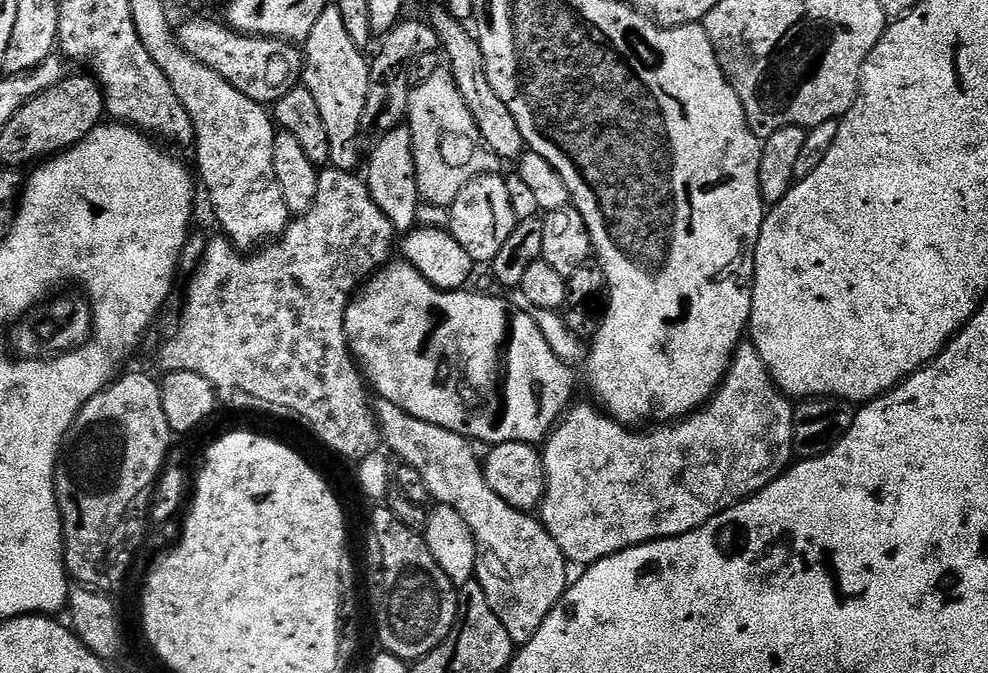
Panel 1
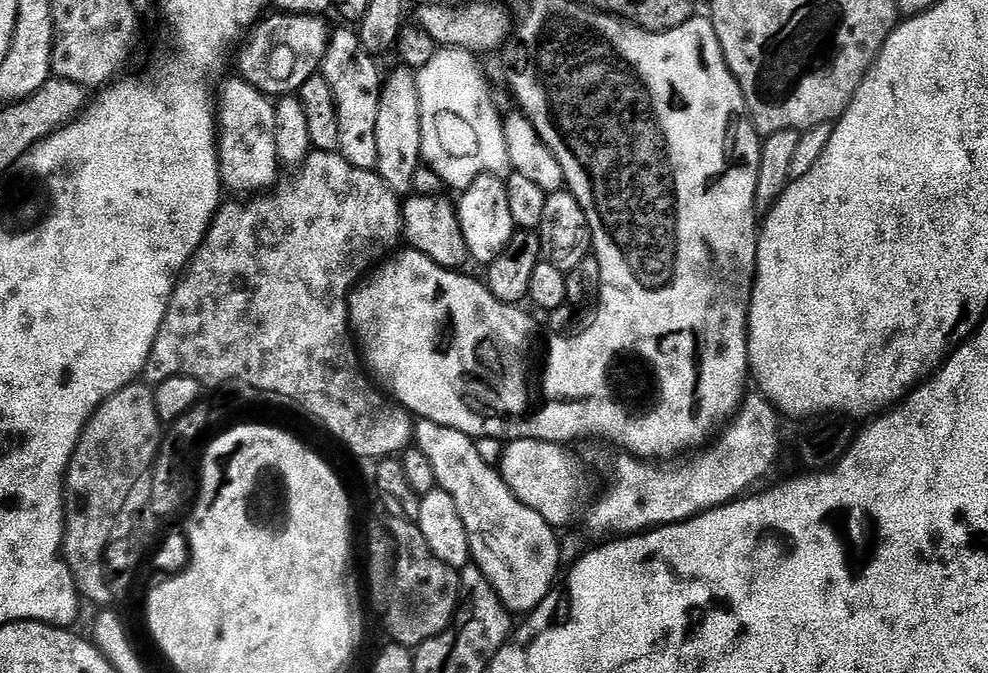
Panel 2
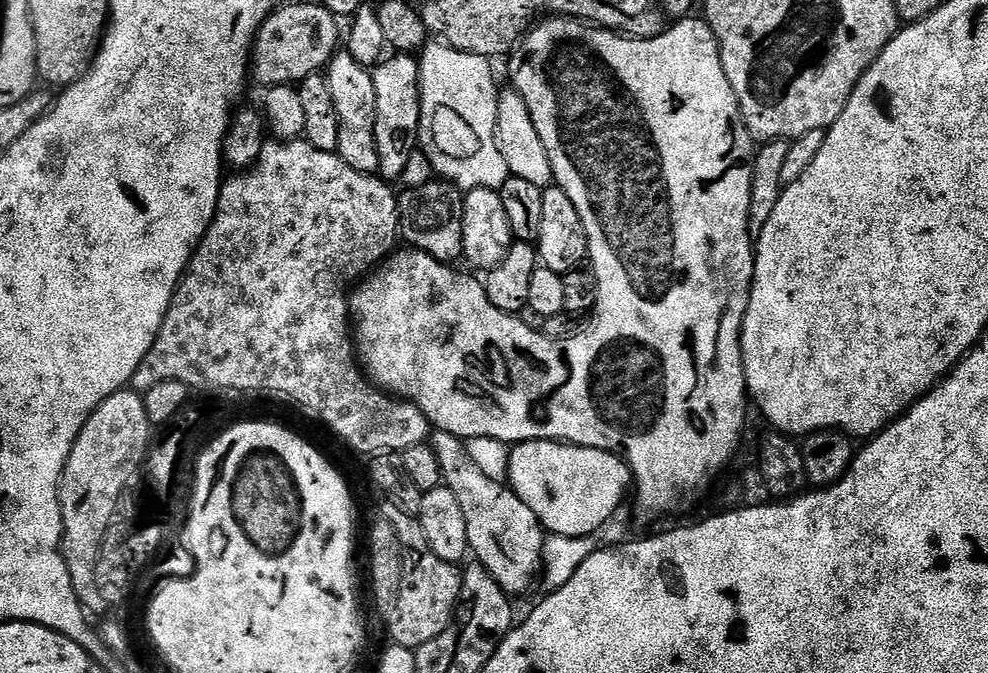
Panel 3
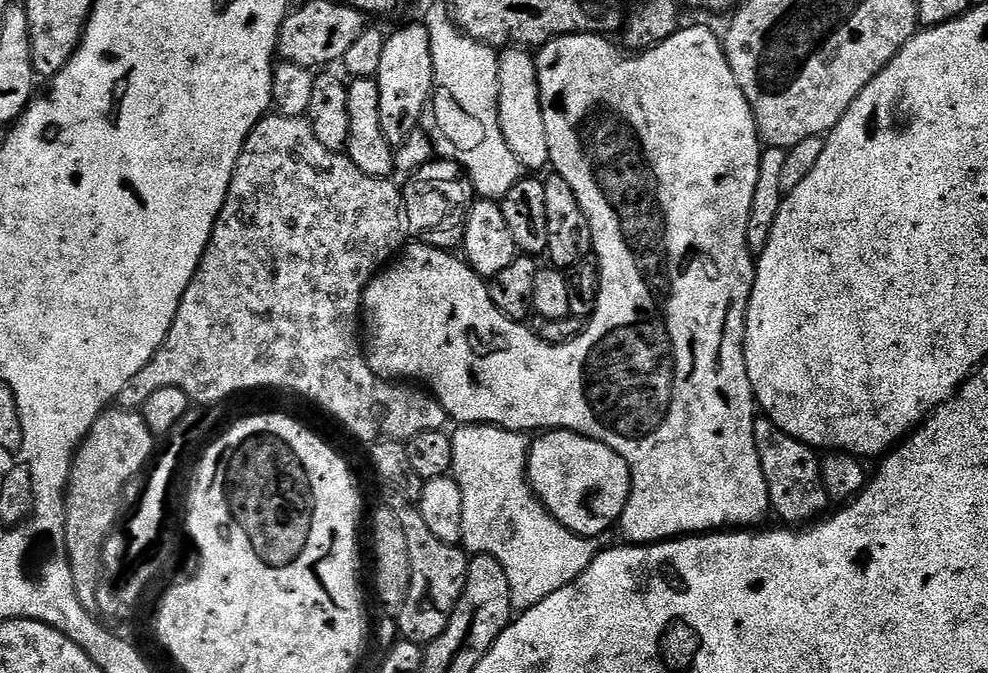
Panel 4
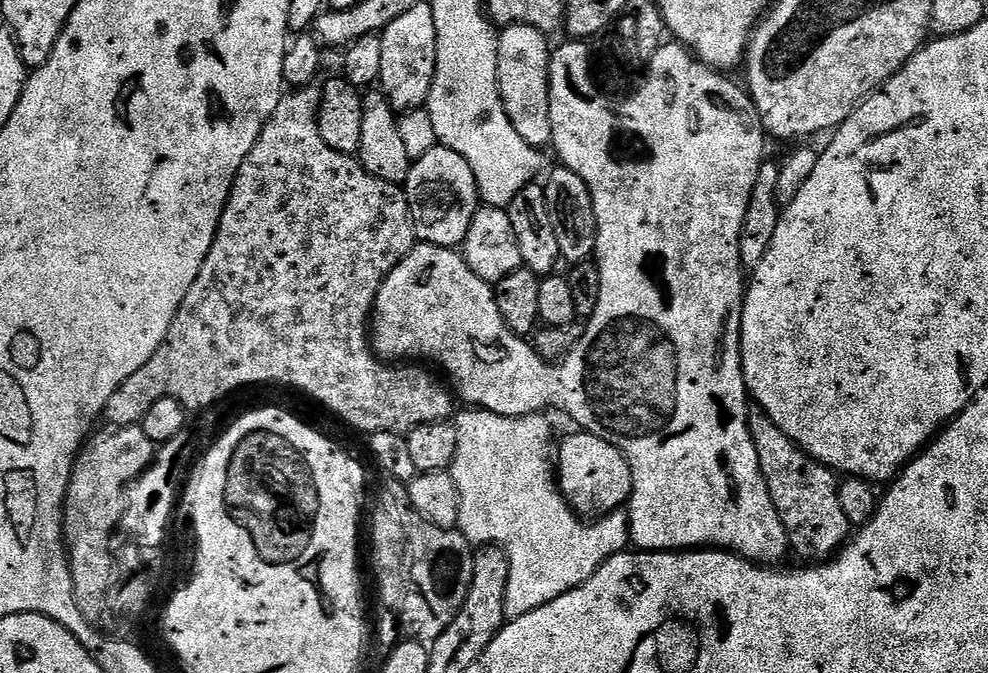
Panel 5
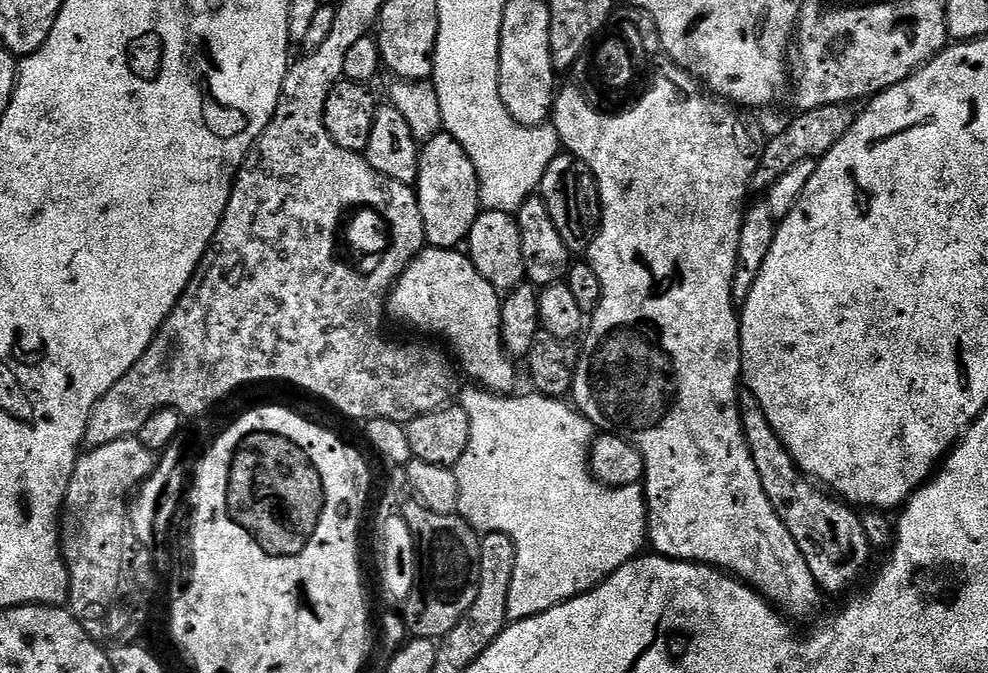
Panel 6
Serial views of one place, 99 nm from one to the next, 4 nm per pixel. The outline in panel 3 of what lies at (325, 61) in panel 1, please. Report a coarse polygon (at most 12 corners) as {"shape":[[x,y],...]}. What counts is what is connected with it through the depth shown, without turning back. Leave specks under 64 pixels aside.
{"shape":[[346,50],[328,63],[335,151],[379,173],[374,78]]}

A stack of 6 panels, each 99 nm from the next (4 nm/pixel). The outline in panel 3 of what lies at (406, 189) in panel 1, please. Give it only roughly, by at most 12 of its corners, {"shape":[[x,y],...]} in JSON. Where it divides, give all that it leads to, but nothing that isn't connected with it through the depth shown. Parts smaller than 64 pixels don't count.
{"shape":[[420,61],[371,69],[379,175],[399,181],[420,139]]}

